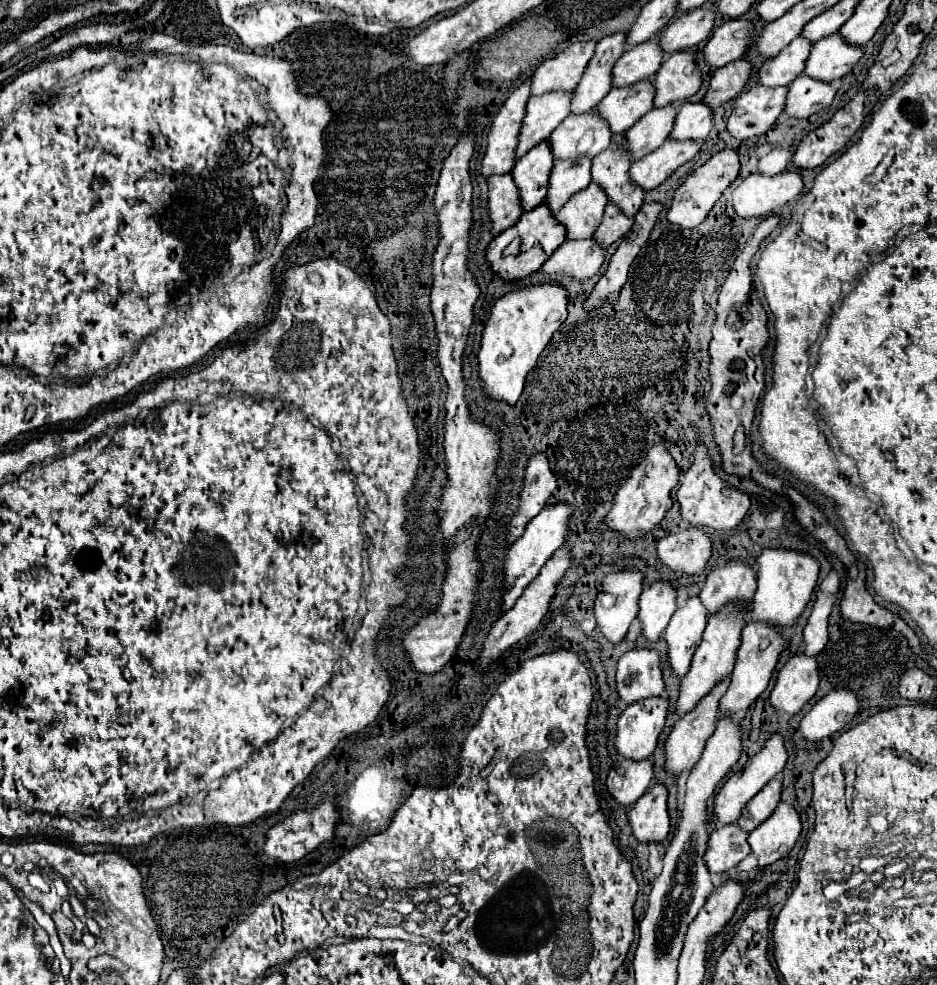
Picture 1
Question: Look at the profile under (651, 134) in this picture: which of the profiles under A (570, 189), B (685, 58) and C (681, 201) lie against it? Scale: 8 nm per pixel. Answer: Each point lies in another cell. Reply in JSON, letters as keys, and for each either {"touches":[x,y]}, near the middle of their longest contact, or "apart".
{"A":"apart","B":{"touches":[666,104]},"C":"apart"}

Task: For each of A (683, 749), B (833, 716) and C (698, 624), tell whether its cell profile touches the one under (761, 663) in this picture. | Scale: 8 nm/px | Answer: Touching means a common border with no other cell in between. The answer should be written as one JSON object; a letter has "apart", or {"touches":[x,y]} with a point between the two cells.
{"A":{"touches":[723,694]},"B":"apart","C":"apart"}

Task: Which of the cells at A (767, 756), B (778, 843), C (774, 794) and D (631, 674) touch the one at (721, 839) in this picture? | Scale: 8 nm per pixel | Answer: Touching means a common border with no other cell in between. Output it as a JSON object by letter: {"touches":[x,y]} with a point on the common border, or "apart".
{"A":{"touches":[728,823]},"B":{"touches":[748,842]},"C":{"touches":[741,828]},"D":"apart"}

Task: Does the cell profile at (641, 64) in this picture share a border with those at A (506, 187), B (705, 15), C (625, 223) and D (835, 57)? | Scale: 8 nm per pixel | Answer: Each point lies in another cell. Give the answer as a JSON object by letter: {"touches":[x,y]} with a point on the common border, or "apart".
{"A":"apart","B":{"touches":[660,47]},"C":"apart","D":"apart"}

